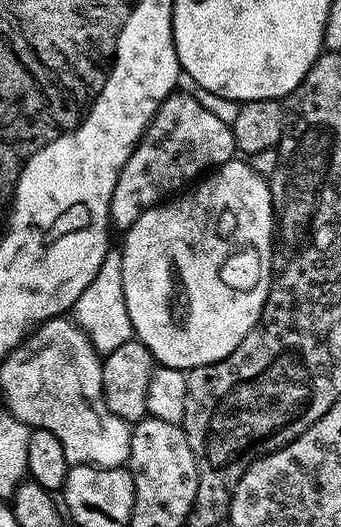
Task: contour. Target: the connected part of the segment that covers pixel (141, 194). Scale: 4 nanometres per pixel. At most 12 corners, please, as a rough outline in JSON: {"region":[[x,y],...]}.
{"region":[[177,89],[110,197],[123,233],[237,154],[231,126]]}

